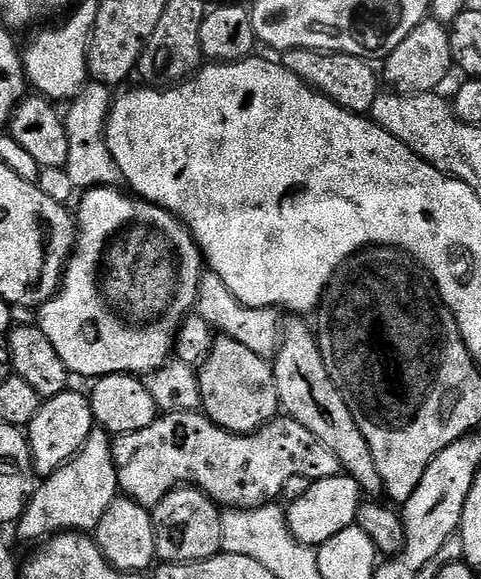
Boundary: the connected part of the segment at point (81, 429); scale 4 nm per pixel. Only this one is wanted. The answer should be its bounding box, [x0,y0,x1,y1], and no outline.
[26,389,94,476]

